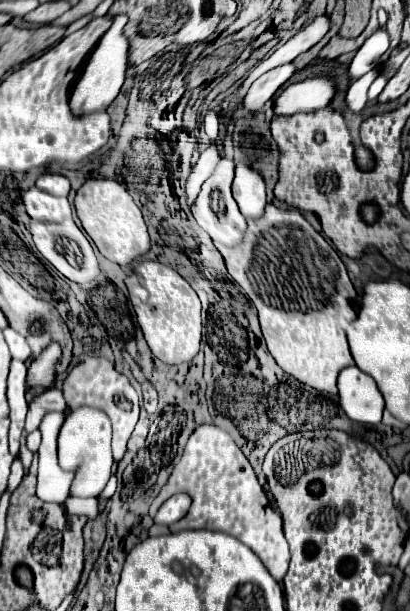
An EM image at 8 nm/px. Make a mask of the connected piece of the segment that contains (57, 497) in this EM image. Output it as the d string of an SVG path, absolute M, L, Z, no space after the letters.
M53 413L51 423L41 423L43 441L39 447L37 495L43 501L63 505L71 497L71 473L63 471L57 461L57 437L65 421L65 413Z

